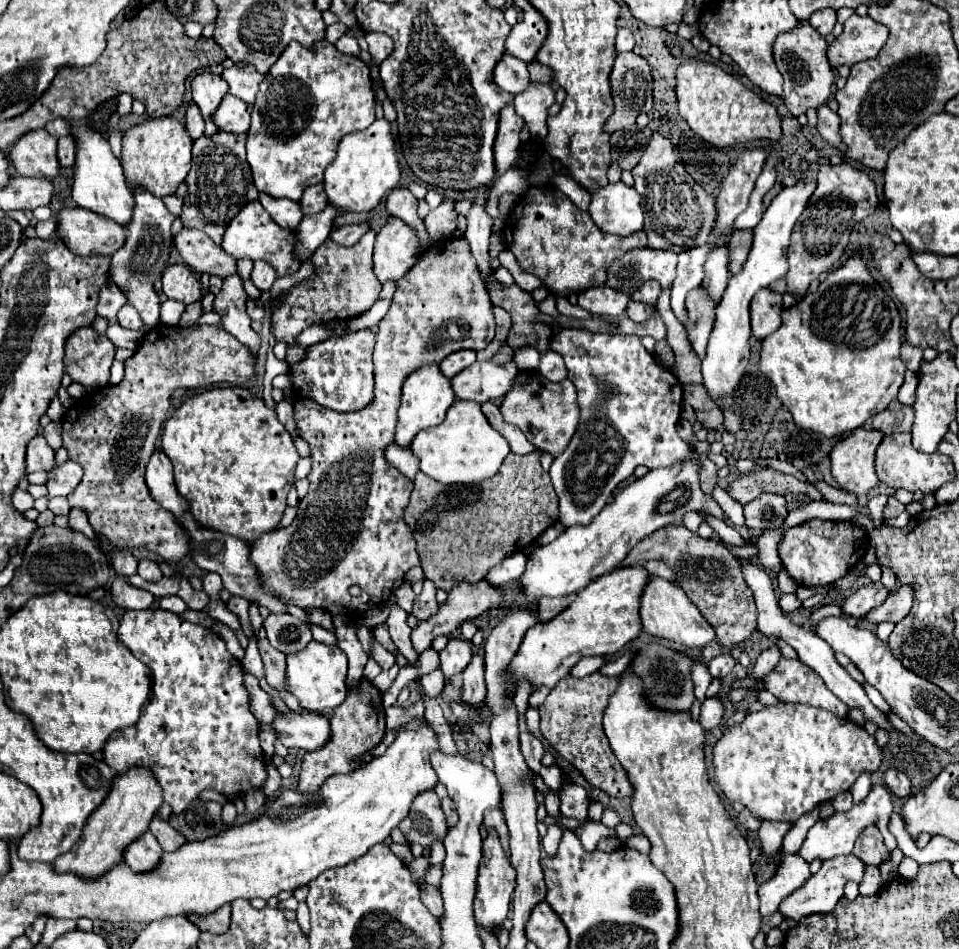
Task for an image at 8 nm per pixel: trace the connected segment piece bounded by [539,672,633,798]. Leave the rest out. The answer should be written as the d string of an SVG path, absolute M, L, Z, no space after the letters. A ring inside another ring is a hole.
M599 672L585 678L563 678L539 706L541 734L567 762L571 762L583 774L583 778L593 788L599 788L613 798L629 798L633 794L633 786L627 778L627 772L611 752L601 726L603 710L609 702L609 696L617 690L617 684L619 678L607 678Z

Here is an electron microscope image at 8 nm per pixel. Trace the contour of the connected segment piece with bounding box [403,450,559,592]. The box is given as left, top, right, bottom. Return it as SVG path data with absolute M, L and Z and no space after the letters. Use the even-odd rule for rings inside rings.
M537 450L523 458L509 454L493 478L459 488L443 486L427 474L417 472L411 502L405 508L403 518L417 540L417 552L421 554L421 568L427 580L445 592L449 592L455 582L475 584L485 578L489 568L515 552L527 550L533 540L537 540L537 536L541 536L549 526L553 526L553 522L557 522L557 494L551 486L549 474L539 464L539 458L541 452Z

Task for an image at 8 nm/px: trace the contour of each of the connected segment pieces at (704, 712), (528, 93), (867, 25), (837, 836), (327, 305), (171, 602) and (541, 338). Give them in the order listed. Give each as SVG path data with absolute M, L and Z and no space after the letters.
M709 698L701 706L701 724L707 732L715 730L723 718L723 702L719 698Z
M533 84L523 94L515 96L515 112L523 118L525 126L529 128L531 138L539 142L547 136L547 108L555 102L555 94L549 84Z
M853 14L843 28L843 34L835 38L833 44L829 44L827 58L831 68L839 66L853 66L861 60L875 58L875 54L883 48L885 40L889 36L889 30L871 20L869 16L857 16Z
M873 786L869 796L865 798L865 802L861 804L855 804L853 810L845 812L845 814L833 814L829 820L817 820L809 832L807 832L807 838L805 842L801 844L801 858L811 864L815 858L819 860L829 860L829 858L835 858L835 856L845 856L845 854L851 854L853 850L853 844L859 836L859 832L865 828L865 826L871 826L877 822L877 828L881 832L884 843L888 850L893 851L897 847L895 837L889 832L887 828L887 822L889 822L889 816L893 812L893 804L891 804L891 794L885 786Z
M369 230L355 246L339 246L333 240L325 240L315 254L309 258L315 276L309 280L301 280L295 284L295 288L289 288L269 302L269 316L271 316L271 332L275 340L283 340L287 344L287 364L293 366L293 362L301 362L305 358L305 348L295 346L297 336L321 322L331 320L349 320L355 316L365 314L375 302L377 294L381 292L381 282L373 274L373 242L375 232Z
M165 596L165 598L161 598L161 608L175 612L175 614L181 614L187 610L187 604L177 596Z
M489 276L485 280L485 286L491 296L491 302L505 308L513 318L513 326L507 336L507 344L511 348L529 344L529 346L535 346L539 352L547 352L551 328L535 322L535 316L539 310L537 310L537 304L533 302L531 294L523 292L515 284L505 286L505 284L497 282L493 276Z

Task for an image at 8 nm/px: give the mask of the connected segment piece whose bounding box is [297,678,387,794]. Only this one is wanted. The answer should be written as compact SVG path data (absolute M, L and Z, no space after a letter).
M361 678L349 688L349 698L345 698L345 702L337 710L331 712L329 724L331 724L329 742L303 756L301 772L299 772L299 786L297 786L299 792L305 792L305 794L317 792L329 776L359 768L355 760L361 754L375 748L383 740L383 734L387 728L385 728L385 708L381 702L381 692L369 680Z

